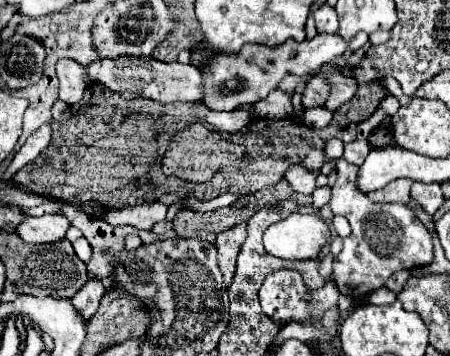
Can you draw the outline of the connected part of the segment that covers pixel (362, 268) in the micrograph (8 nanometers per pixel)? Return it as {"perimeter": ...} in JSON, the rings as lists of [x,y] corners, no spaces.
{"perimeter":[[[339,159],[335,163],[337,181],[333,185],[329,207],[335,215],[347,217],[351,235],[343,239],[343,249],[333,261],[333,279],[339,293],[347,297],[367,297],[381,289],[387,279],[401,269],[415,269],[433,261],[433,237],[405,203],[373,203],[357,187],[359,167]]]}

